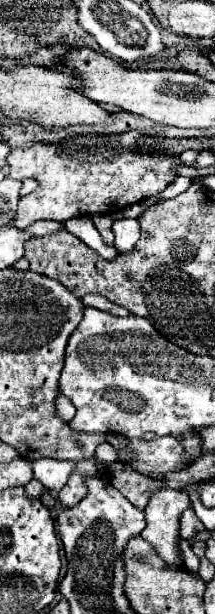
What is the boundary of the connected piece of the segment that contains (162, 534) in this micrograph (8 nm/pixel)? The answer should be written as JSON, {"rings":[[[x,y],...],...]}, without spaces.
{"rings":[[[162,488],[152,494],[146,506],[146,528],[142,530],[142,538],[152,544],[152,548],[162,556],[166,566],[182,568],[184,562],[180,558],[180,516],[190,506],[188,494],[182,490]]]}

